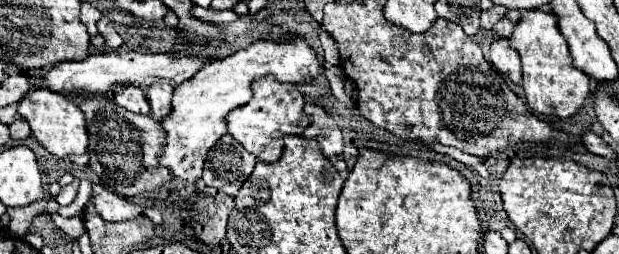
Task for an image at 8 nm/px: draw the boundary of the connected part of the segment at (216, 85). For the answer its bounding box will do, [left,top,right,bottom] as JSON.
[160,33,322,183]

